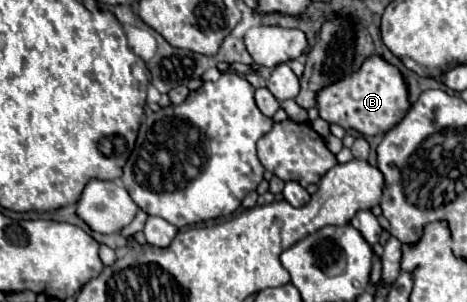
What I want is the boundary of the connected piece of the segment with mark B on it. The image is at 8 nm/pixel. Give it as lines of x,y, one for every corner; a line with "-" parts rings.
379,55
367,57
359,71
353,71
343,79
323,87
323,91
319,91
319,95
315,97
321,119
325,119
327,123
337,123
345,131
357,131
363,137
383,135
391,131
405,119
411,107
409,87
403,73

